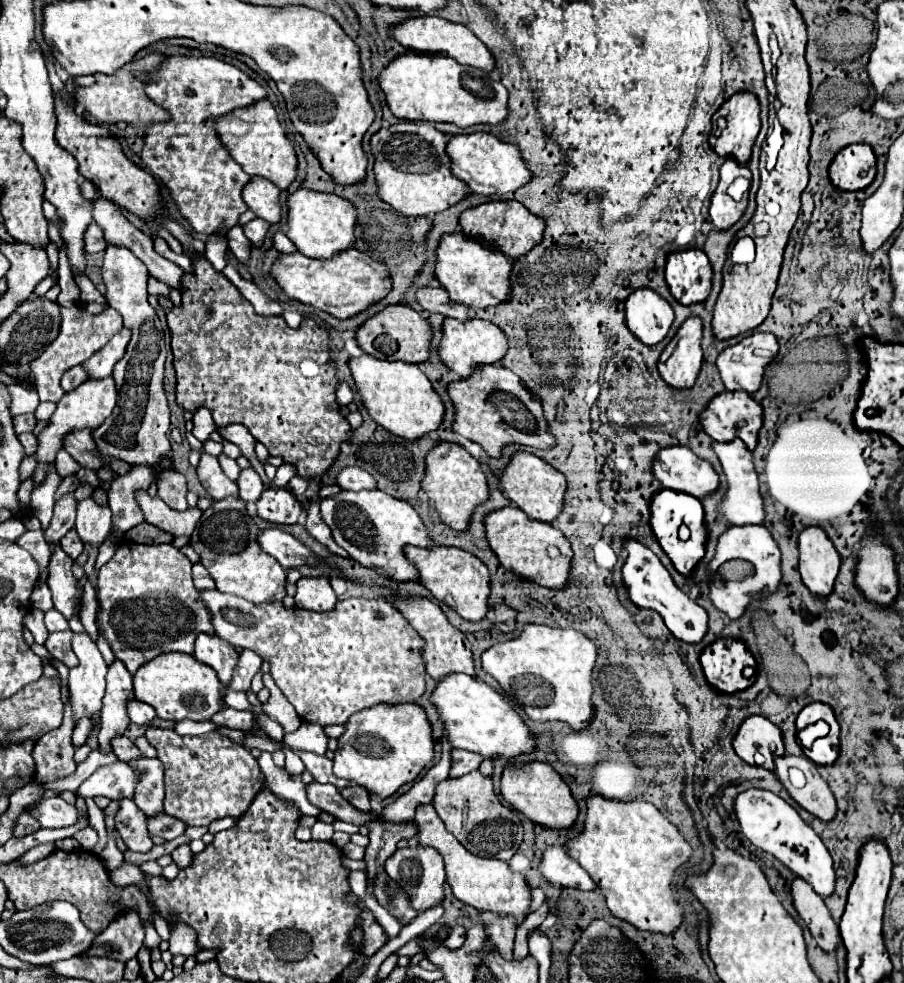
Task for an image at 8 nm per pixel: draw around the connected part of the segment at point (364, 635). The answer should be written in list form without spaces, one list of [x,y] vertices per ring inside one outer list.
[[[218,589],[202,591],[214,631],[220,639],[234,647],[252,649],[262,659],[270,661],[270,675],[274,677],[280,691],[294,705],[302,721],[316,725],[346,723],[346,719],[362,709],[370,709],[378,703],[414,703],[424,693],[424,661],[420,649],[422,637],[414,633],[408,621],[388,601],[378,599],[342,599],[330,613],[304,611],[298,607],[284,609],[282,603],[254,605],[234,595],[224,595]]]

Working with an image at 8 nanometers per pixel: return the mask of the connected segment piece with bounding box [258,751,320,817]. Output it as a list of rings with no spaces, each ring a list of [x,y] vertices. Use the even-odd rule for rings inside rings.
[[[264,751],[262,755],[258,757],[258,763],[260,763],[260,769],[264,771],[264,777],[268,781],[268,787],[272,793],[276,793],[276,797],[280,797],[282,801],[294,805],[302,815],[312,815],[312,817],[318,817],[320,809],[310,805],[308,799],[306,799],[306,793],[304,793],[304,783],[294,779],[286,769],[280,769],[272,763],[272,755],[268,751]]]

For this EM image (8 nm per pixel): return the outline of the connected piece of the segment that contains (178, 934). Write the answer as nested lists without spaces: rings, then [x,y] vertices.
[[[178,921],[172,929],[170,929],[170,953],[172,955],[184,955],[184,957],[190,957],[190,955],[194,955],[196,951],[200,951],[200,947],[198,947],[198,943],[196,943],[196,933],[190,929],[190,927],[186,927],[182,921]]]

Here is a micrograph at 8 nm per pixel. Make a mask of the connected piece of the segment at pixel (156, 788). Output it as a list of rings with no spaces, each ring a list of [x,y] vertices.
[[[140,757],[136,761],[128,761],[136,773],[140,773],[140,781],[136,785],[134,803],[138,809],[142,809],[146,815],[156,815],[162,811],[162,799],[164,799],[164,767],[158,759]]]

